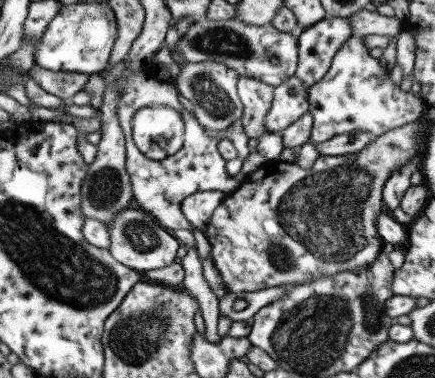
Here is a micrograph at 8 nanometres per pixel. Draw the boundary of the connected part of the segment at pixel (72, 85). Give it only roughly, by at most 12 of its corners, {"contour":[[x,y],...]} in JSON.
{"contour":[[35,64],[30,78],[62,99],[85,90],[90,76]]}

